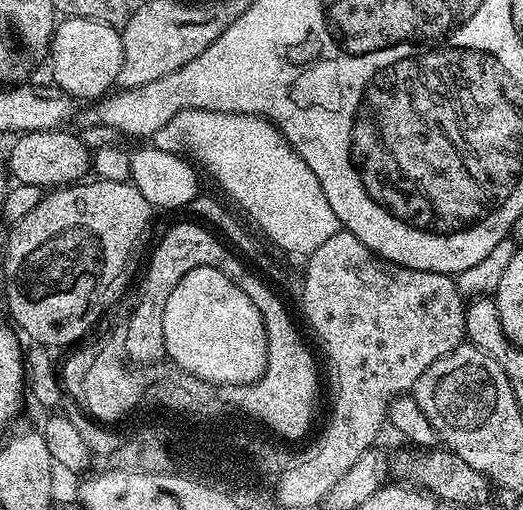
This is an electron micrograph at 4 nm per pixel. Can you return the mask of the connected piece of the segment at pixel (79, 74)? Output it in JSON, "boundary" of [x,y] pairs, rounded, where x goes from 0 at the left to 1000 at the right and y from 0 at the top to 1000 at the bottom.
{"boundary":[[[119,35],[103,51],[90,94],[101,155],[111,173],[141,196],[182,198],[222,165],[235,127],[235,88],[229,59],[172,37]]]}

